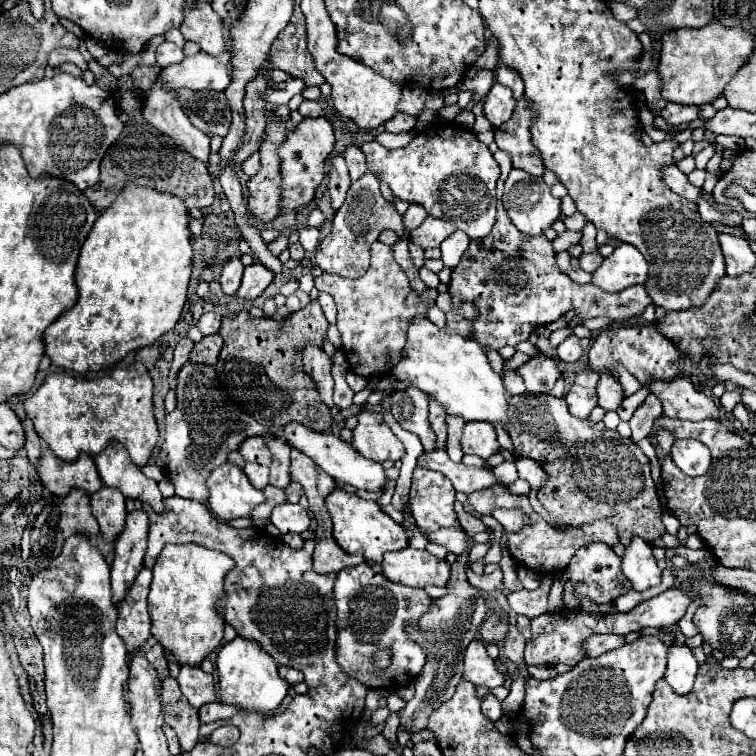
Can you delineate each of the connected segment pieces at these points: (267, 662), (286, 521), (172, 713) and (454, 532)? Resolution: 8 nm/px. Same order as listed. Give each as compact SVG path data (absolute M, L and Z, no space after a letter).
M237 636L225 644L217 654L217 676L219 676L219 702L239 706L247 714L271 716L289 692L289 684L277 674L277 664L269 654L261 650L255 640Z
M279 504L273 508L271 524L277 526L279 532L305 532L311 526L311 518L299 504Z
M167 676L163 682L163 714L165 722L175 730L183 750L191 750L199 740L199 716L185 696L181 694L177 680Z
M417 466L413 476L423 476L423 478L413 480L411 494L409 494L409 506L411 506L411 514L413 514L419 530L427 536L427 540L445 546L449 552L453 552L457 556L463 554L465 550L471 550L473 544L477 544L477 542L489 542L489 534L481 532L481 534L475 534L473 538L469 538L469 534L459 524L457 514L453 510L455 490L453 490L453 484L449 482L449 478L445 478L441 472L435 472L435 470L429 470L423 466Z

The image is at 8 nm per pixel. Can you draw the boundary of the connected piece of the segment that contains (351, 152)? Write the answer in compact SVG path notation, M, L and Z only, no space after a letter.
M347 148L345 150L345 160L347 160L347 166L349 166L349 176L351 176L351 182L357 182L365 172L367 172L367 164L365 164L365 156L359 148Z

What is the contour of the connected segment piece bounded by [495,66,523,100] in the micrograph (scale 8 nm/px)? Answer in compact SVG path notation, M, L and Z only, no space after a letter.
M499 66L495 74L497 74L499 84L505 84L505 86L509 86L513 90L515 100L523 98L523 82L521 82L521 76L515 70L511 70L507 66Z

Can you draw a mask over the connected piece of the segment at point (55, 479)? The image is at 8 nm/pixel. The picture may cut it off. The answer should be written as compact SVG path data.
M49 448L43 450L41 462L37 464L41 482L57 496L65 496L71 488L81 488L93 494L103 486L97 466L89 454L79 454L77 460L59 460Z

